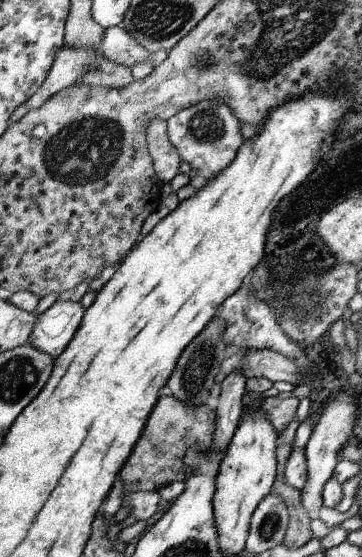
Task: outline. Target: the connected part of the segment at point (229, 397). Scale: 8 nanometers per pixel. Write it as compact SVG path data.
M239 369L226 375L222 381L221 393L213 402L216 414L216 428L213 434L215 451L225 453L229 442L240 424L243 414L243 395L246 394L245 382L247 377Z

